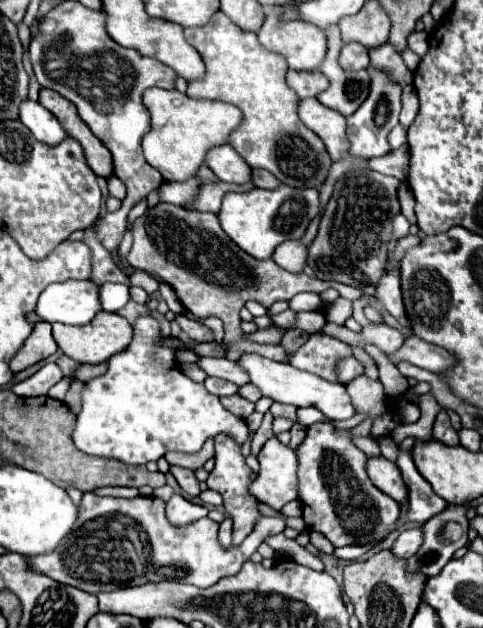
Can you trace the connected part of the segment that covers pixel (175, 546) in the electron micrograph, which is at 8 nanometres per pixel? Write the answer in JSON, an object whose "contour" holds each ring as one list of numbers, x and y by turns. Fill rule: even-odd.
{"contour":[[86,492,82,496,82,502,78,506,78,520,76,526,72,526,72,532,64,536,64,542,50,554,38,554,36,558,28,558,28,566,36,570,38,574,44,574,48,578,54,578,60,584,68,584,74,588,80,588,90,594,98,592,110,592,124,586,140,586,146,582,162,582,166,580,160,574,160,568,174,566,176,564,176,580,184,584,192,584,198,588,210,588,224,576,234,576,242,564,256,552,256,548,264,542,264,538,272,534,280,534,286,528,286,520,282,516,260,516,254,524,252,534,242,542,238,548,222,550,218,544,218,522,210,518,200,518,198,522,192,522,188,526,172,526,164,514,166,502,154,496,136,496,132,500,128,498,102,498,92,492]]}

